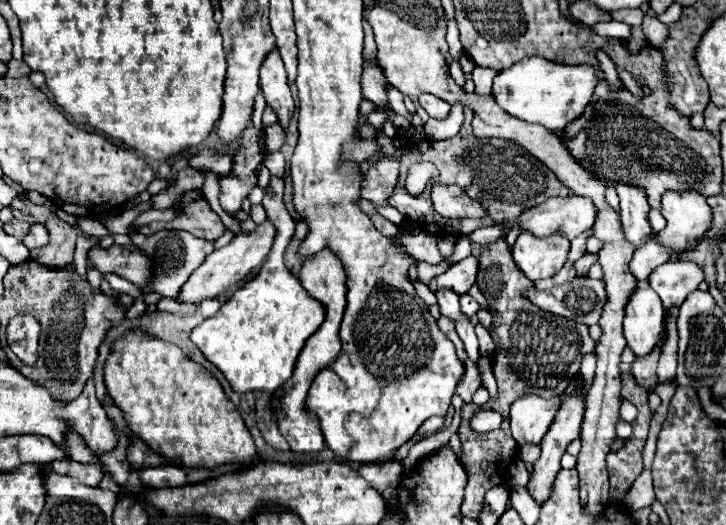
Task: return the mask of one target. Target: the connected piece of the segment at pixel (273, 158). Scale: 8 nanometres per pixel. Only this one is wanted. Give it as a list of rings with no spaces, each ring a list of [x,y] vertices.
[[[269,152],[263,160],[263,164],[267,166],[267,170],[271,172],[271,176],[279,176],[285,178],[285,158],[281,152]]]

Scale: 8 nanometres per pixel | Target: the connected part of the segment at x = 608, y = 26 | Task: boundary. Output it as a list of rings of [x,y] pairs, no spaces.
[[[599,22],[593,26],[593,30],[601,36],[609,36],[609,38],[619,38],[619,40],[631,40],[633,34],[631,34],[631,26],[623,24],[623,22]]]

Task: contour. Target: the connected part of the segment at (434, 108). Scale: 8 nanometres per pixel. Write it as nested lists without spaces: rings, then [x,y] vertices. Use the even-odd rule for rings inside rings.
[[[421,94],[419,104],[427,110],[427,114],[431,118],[445,118],[449,114],[449,110],[451,110],[451,106],[445,100],[439,100],[439,98],[431,96],[431,94]]]

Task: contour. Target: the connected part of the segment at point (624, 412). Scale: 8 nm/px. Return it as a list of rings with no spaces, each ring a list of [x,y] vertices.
[[[621,398],[621,416],[619,418],[625,422],[633,422],[637,418],[637,408],[625,398]]]

